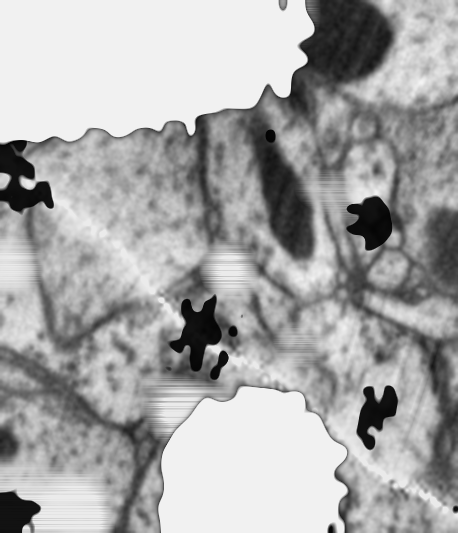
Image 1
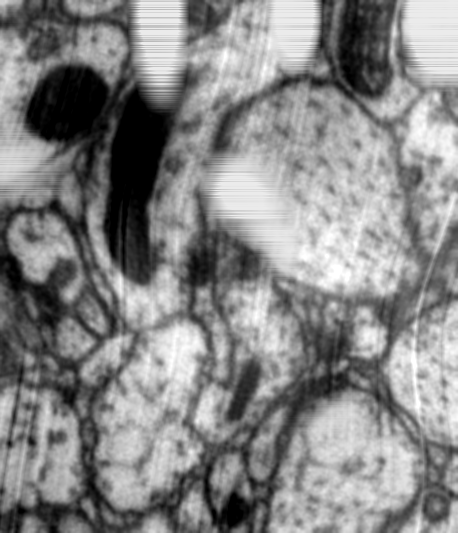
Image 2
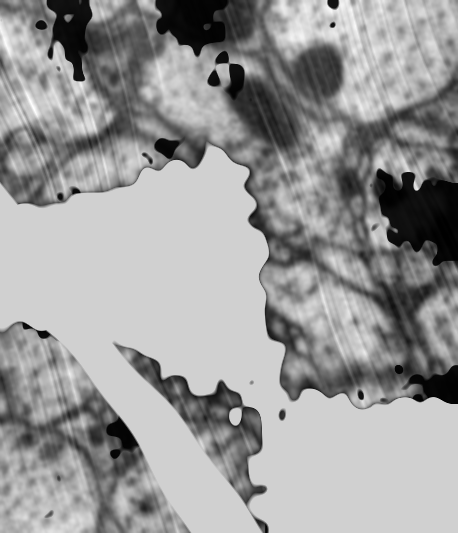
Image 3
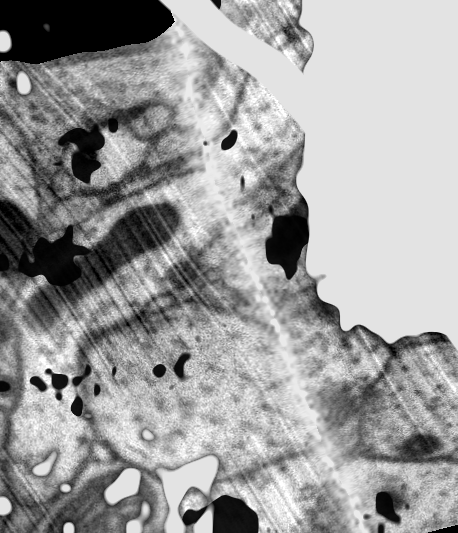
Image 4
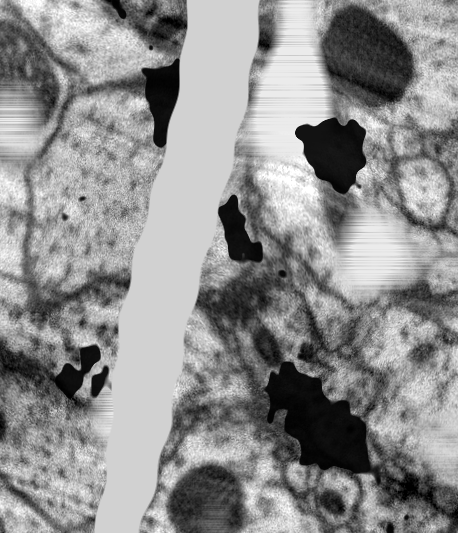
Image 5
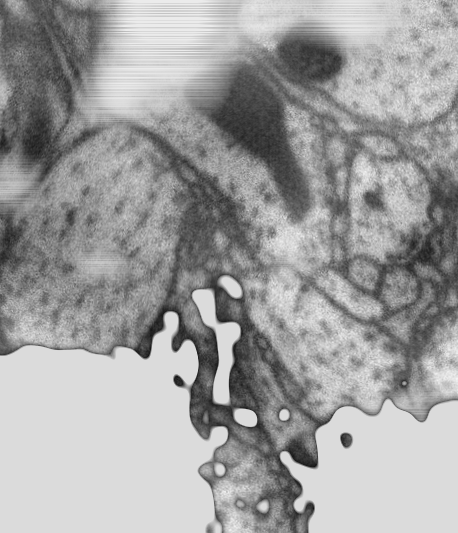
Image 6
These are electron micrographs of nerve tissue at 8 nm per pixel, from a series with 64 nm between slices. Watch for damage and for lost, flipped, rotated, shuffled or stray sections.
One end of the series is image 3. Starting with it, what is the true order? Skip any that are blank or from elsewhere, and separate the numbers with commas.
3, 6, 2, 4, 1, 5

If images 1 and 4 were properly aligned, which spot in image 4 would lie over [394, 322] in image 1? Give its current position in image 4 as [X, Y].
[243, 82]

